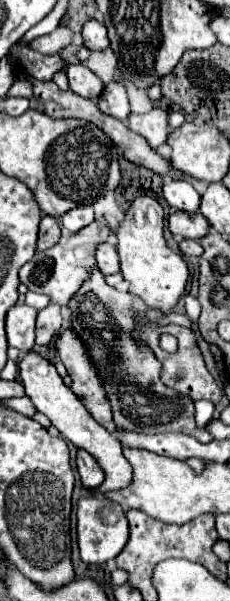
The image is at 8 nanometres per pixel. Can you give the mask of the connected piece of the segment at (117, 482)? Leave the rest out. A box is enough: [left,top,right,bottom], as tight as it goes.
[19,350,131,492]

